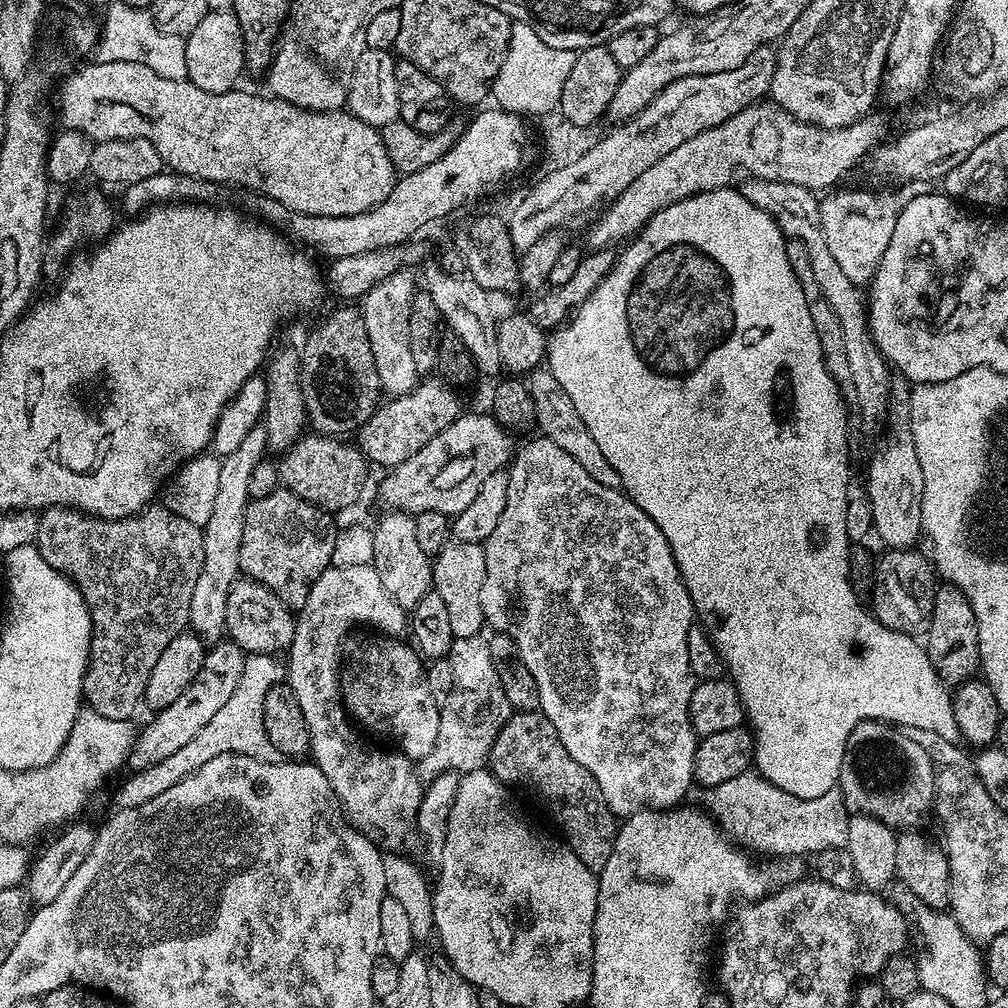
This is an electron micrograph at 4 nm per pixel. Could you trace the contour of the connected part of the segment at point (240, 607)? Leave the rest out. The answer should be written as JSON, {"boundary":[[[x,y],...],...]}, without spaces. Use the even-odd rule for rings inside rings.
{"boundary":[[[239,578],[234,582],[227,599],[224,631],[227,639],[236,643],[246,654],[276,656],[287,653],[294,642],[295,625],[293,609],[286,607],[274,590],[262,586],[262,582],[257,580]]]}

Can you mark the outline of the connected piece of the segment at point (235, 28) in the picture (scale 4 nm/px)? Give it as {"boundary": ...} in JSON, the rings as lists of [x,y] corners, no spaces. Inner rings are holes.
{"boundary":[[[210,10],[204,15],[202,22],[198,22],[198,26],[194,26],[194,30],[188,33],[184,45],[186,46],[186,70],[192,84],[214,93],[230,92],[239,85],[236,83],[239,82],[240,75],[245,75],[246,72],[244,43],[242,42],[242,26],[238,26],[238,18],[231,10],[224,10],[224,12]]]}

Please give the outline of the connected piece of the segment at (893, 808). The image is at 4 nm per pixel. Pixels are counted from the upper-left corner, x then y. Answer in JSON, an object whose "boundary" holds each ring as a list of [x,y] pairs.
{"boundary":[[[883,719],[863,720],[854,726],[848,746],[856,761],[852,772],[843,773],[842,791],[853,813],[878,816],[893,829],[908,830],[933,811],[938,768],[926,750],[911,741],[904,730]]]}

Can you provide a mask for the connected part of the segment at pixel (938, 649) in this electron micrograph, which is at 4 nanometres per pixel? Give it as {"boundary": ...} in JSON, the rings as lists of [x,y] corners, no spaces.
{"boundary":[[[951,582],[941,583],[936,589],[934,614],[926,633],[926,651],[945,685],[965,684],[981,671],[982,659],[976,615],[966,594]]]}

